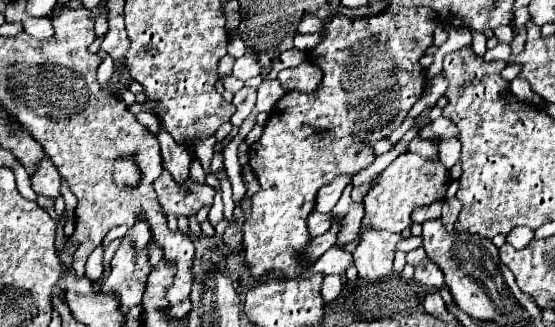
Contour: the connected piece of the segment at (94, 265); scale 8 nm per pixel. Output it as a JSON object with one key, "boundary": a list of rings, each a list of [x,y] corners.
{"boundary":[[[96,247],[96,251],[88,257],[88,263],[86,263],[86,277],[90,277],[92,283],[96,283],[102,275],[102,253],[104,249],[102,247]]]}

